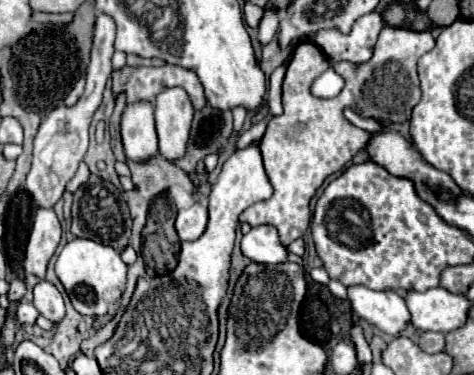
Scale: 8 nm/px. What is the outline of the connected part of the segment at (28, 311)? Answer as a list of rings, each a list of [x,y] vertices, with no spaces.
[[[20,302],[16,308],[16,320],[20,324],[34,324],[38,318],[38,310],[30,302]]]

